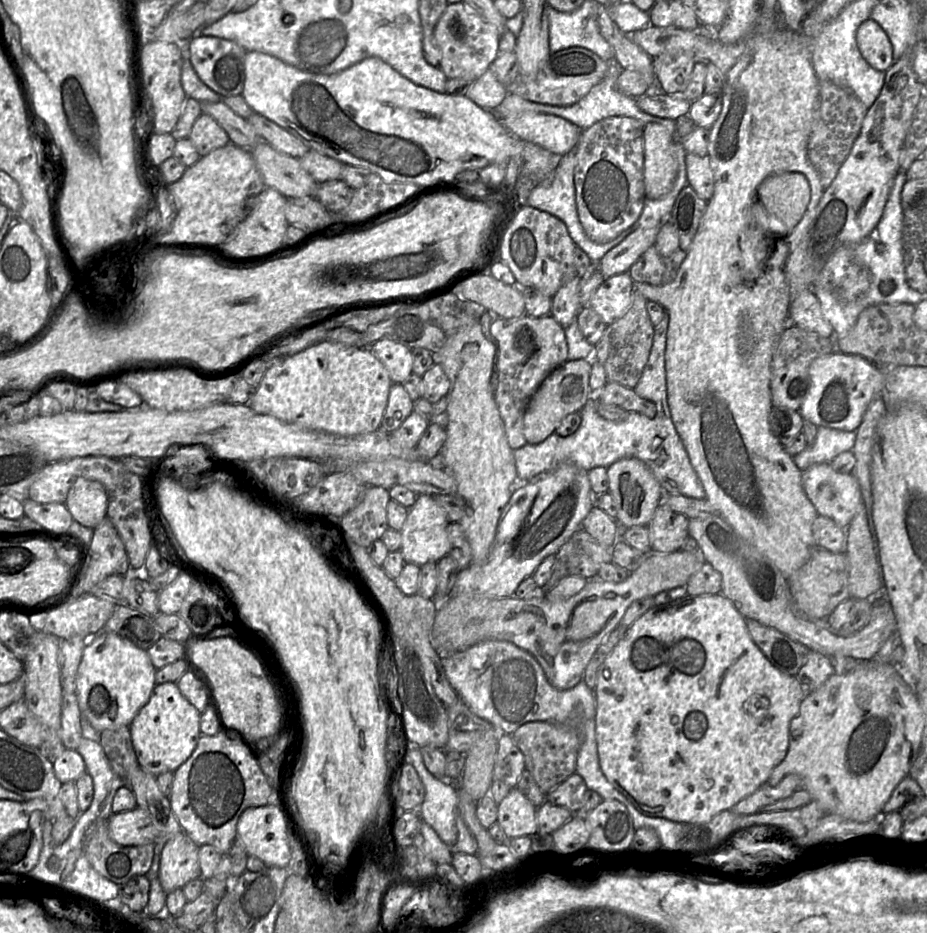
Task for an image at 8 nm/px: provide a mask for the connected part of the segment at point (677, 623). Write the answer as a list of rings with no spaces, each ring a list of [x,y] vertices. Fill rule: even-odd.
[[[721,593],[685,596],[663,606],[654,606],[627,629],[625,636],[606,657],[597,673],[595,736],[600,768],[607,780],[642,814],[661,817],[685,825],[702,824],[732,808],[767,783],[772,770],[785,758],[789,727],[797,715],[807,690],[797,679],[776,669],[753,642],[746,619]]]

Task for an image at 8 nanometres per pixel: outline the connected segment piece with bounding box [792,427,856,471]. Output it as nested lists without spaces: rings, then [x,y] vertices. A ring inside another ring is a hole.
[[[818,427],[813,444],[792,457],[798,468],[804,471],[814,464],[830,463],[842,452],[852,451],[855,440],[855,431]]]

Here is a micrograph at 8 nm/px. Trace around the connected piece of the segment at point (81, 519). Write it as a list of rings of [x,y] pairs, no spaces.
[[[78,478],[64,504],[73,520],[95,529],[107,517],[108,492],[100,482]]]

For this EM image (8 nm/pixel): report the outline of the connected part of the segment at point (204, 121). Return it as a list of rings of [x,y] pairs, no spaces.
[[[201,113],[196,119],[188,138],[201,157],[230,144],[226,131],[206,113]]]

